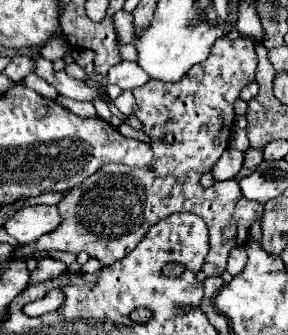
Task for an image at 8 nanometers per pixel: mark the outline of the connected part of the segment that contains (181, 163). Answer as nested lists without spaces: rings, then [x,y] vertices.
[[[218,39],[212,45],[212,55],[204,63],[198,63],[180,79],[180,83],[156,83],[156,79],[150,79],[144,87],[134,89],[134,115],[142,121],[144,131],[151,137],[151,148],[154,151],[154,161],[152,165],[144,169],[130,169],[126,165],[104,165],[98,173],[94,173],[90,179],[86,179],[82,185],[70,189],[66,197],[58,203],[62,223],[56,231],[40,237],[36,243],[22,245],[18,247],[20,255],[30,255],[34,251],[68,251],[68,253],[80,253],[86,251],[90,257],[98,259],[102,265],[112,265],[124,255],[128,255],[140,239],[148,233],[152,223],[158,223],[160,219],[188,211],[202,215],[208,231],[210,231],[210,253],[204,261],[202,271],[208,277],[222,275],[226,271],[226,259],[230,249],[240,247],[248,241],[248,231],[254,221],[260,219],[264,205],[256,201],[248,201],[242,193],[236,180],[226,180],[215,182],[208,188],[200,185],[202,173],[210,172],[212,166],[220,153],[228,147],[230,135],[232,135],[232,125],[234,125],[234,103],[240,95],[240,91],[254,81],[256,75],[256,51],[254,43],[250,39]]]

